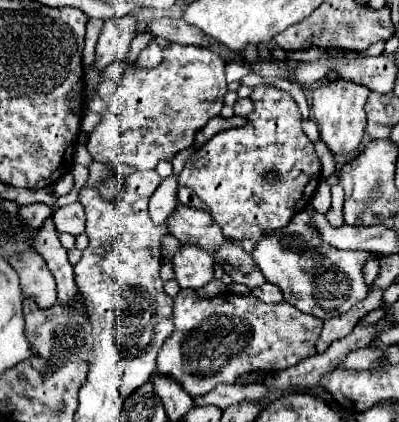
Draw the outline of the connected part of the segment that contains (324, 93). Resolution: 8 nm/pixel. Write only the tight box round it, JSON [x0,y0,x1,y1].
[311,78,371,156]

